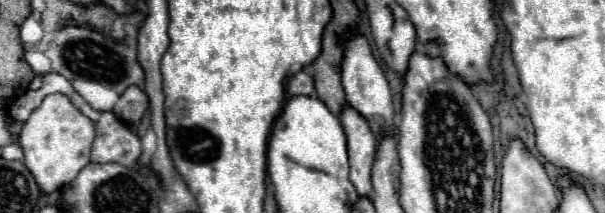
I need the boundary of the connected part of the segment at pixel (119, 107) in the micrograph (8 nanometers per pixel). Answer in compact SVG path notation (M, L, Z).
M129 87L121 95L121 99L119 99L119 103L115 105L113 111L125 123L129 123L131 127L137 127L141 117L143 117L143 113L147 111L147 107L149 107L147 93L143 89L139 89L139 87Z

